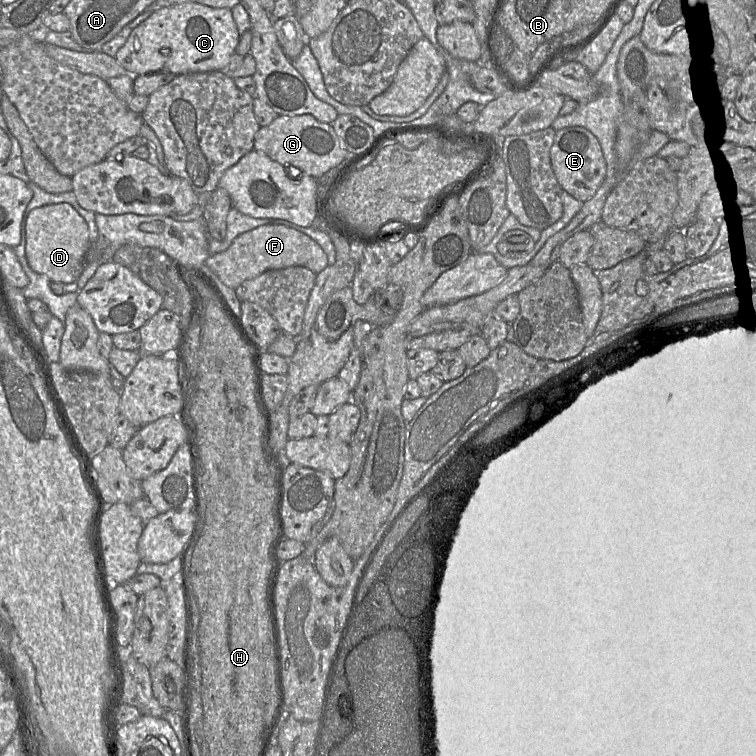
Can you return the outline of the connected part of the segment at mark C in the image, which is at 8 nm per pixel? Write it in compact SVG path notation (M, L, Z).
M196 2L181 3L154 11L132 30L115 59L133 76L223 71L235 53L239 38L231 9L212 8Z

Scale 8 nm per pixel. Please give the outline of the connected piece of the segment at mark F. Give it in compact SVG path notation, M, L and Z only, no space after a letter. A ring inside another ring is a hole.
M262 225L237 236L223 252L210 255L205 265L229 288L236 289L245 280L269 270L305 267L318 274L328 266L327 255L312 238L283 225Z

